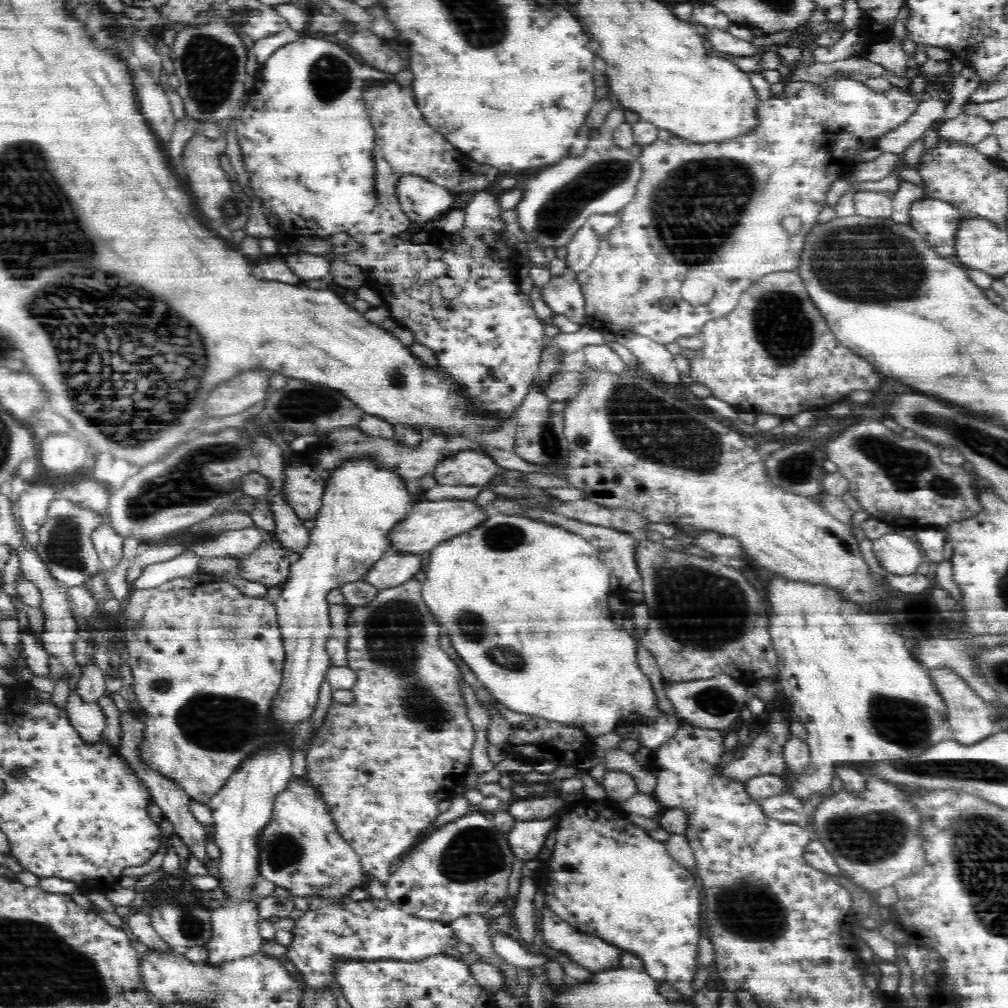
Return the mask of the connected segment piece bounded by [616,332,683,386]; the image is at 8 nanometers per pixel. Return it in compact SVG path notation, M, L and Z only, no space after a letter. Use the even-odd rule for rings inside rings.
M627 332L616 335L616 340L636 354L649 378L682 386L683 374L676 367L674 355L664 345Z

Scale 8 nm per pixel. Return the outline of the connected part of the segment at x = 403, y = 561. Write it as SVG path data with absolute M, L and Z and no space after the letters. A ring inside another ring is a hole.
M392 549L376 562L366 581L379 589L396 586L414 579L414 575L422 570L420 566L422 566L422 553Z

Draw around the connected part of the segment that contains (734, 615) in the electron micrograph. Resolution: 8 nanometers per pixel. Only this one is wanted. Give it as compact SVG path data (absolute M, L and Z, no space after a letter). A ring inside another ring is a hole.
M628 534L634 537L633 542L633 556L635 568L637 568L639 577L642 583L642 592L638 597L638 601L648 606L648 628L646 632L643 632L640 640L641 644L652 653L656 659L657 666L662 673L663 683L665 685L680 685L689 681L700 681L704 678L712 678L716 674L728 674L733 676L734 679L740 682L752 682L754 680L761 679L763 677L772 676L777 674L778 656L772 648L772 642L770 642L771 633L768 632L768 624L770 624L770 610L766 608L766 604L762 602L760 594L750 586L750 582L746 580L746 576L742 572L738 572L738 569L727 566L725 560L718 558L703 558L696 554L690 554L683 551L674 550L674 548L668 548L668 544L662 539L648 539L645 534Z

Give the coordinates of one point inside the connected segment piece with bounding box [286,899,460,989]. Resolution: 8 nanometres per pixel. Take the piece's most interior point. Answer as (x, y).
(373, 928)

